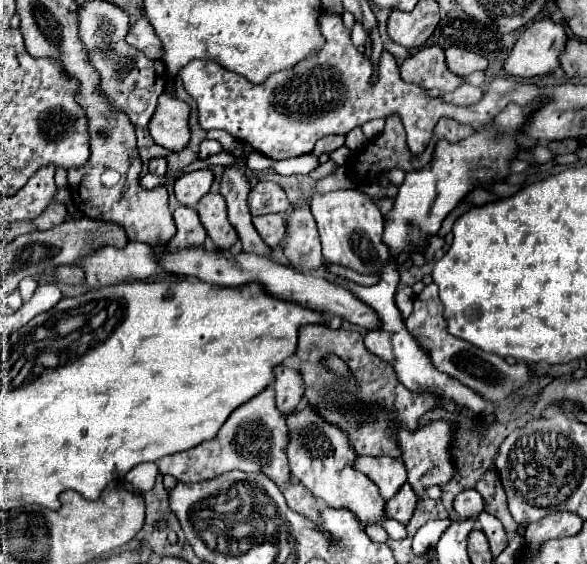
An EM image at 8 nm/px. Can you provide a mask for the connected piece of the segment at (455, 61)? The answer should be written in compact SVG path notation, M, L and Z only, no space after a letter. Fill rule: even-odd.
M449 47L445 51L445 61L447 61L449 71L453 71L459 77L467 77L477 69L487 69L487 59L485 57L481 57L473 51L461 49L461 47Z

